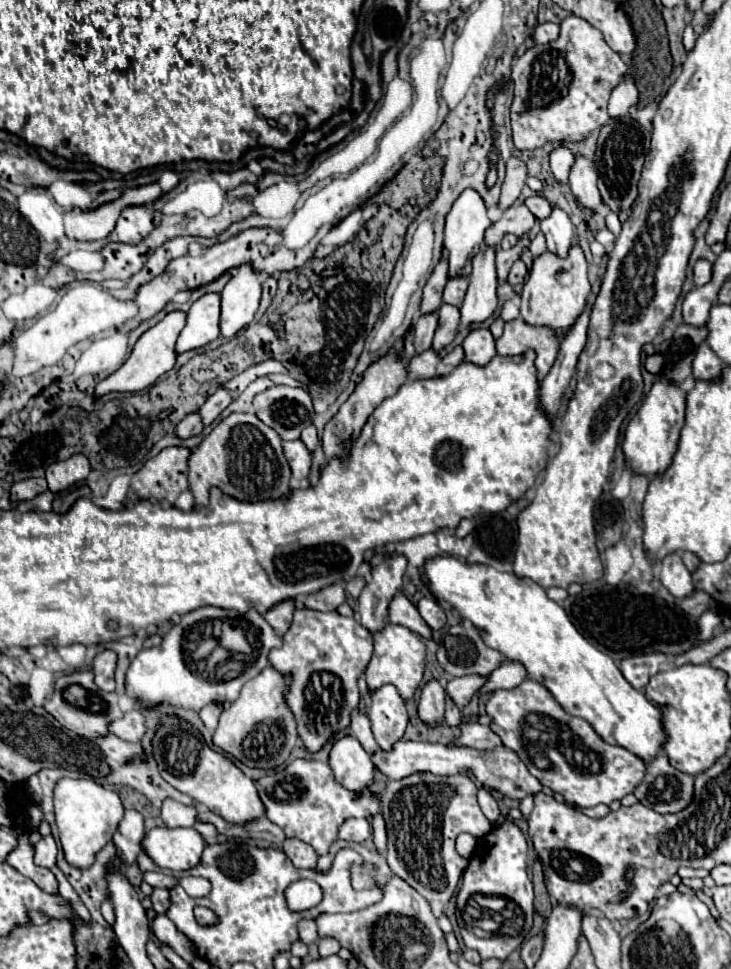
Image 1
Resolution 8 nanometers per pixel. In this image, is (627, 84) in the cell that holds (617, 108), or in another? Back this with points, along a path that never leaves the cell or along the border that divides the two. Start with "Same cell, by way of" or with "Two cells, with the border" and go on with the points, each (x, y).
Same cell, by way of (622, 96)

